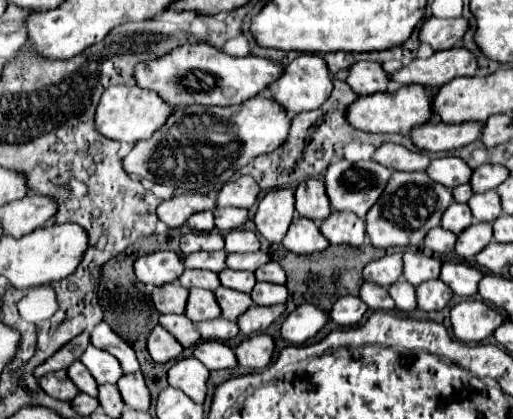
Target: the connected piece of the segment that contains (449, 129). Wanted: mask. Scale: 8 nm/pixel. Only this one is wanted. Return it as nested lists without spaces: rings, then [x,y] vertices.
[[[426,122],[422,126],[412,128],[410,136],[420,150],[426,152],[446,152],[464,148],[480,140],[480,132],[484,130],[484,122],[460,122],[460,124],[436,124]]]

